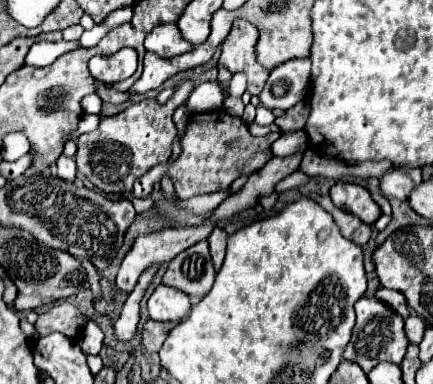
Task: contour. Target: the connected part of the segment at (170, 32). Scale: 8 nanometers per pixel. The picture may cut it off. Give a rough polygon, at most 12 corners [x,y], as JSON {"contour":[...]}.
{"contour":[[160,24],[144,46],[160,58],[192,50],[176,24]]}

